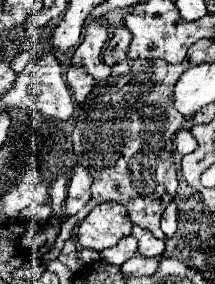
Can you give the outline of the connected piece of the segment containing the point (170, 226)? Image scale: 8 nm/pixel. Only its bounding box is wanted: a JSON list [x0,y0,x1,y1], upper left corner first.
[161,202,177,240]

